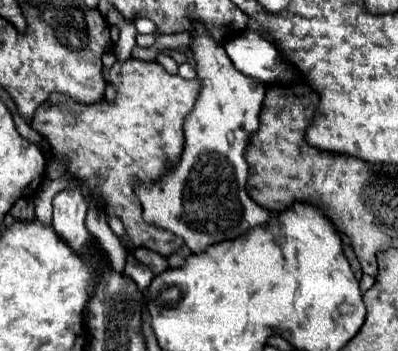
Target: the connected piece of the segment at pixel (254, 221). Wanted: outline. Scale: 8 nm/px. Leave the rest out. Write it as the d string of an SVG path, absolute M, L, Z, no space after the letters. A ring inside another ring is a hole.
M201 26L197 28L197 36L193 38L191 52L197 62L197 78L201 80L201 92L193 112L185 118L185 150L173 172L169 172L151 186L143 182L137 184L135 192L143 204L145 220L181 236L185 244L197 254L205 252L209 246L217 242L239 238L255 226L267 226L271 212L253 202L245 188L249 176L245 150L251 134L259 128L259 112L265 96L265 84L235 70L225 50L215 40L211 40L211 36L207 36L207 32Z

